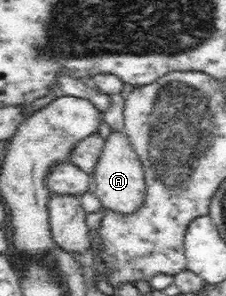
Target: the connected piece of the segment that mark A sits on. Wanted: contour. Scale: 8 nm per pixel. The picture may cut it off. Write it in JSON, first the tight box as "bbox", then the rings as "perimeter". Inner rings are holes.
{"bbox":[92,131,147,214],"perimeter":[[[112,131],[108,140],[104,142],[103,150],[92,173],[96,181],[95,197],[101,203],[101,209],[118,212],[118,214],[133,214],[141,207],[147,189],[145,185],[145,171],[138,154],[130,146],[129,139],[123,131]]]}

